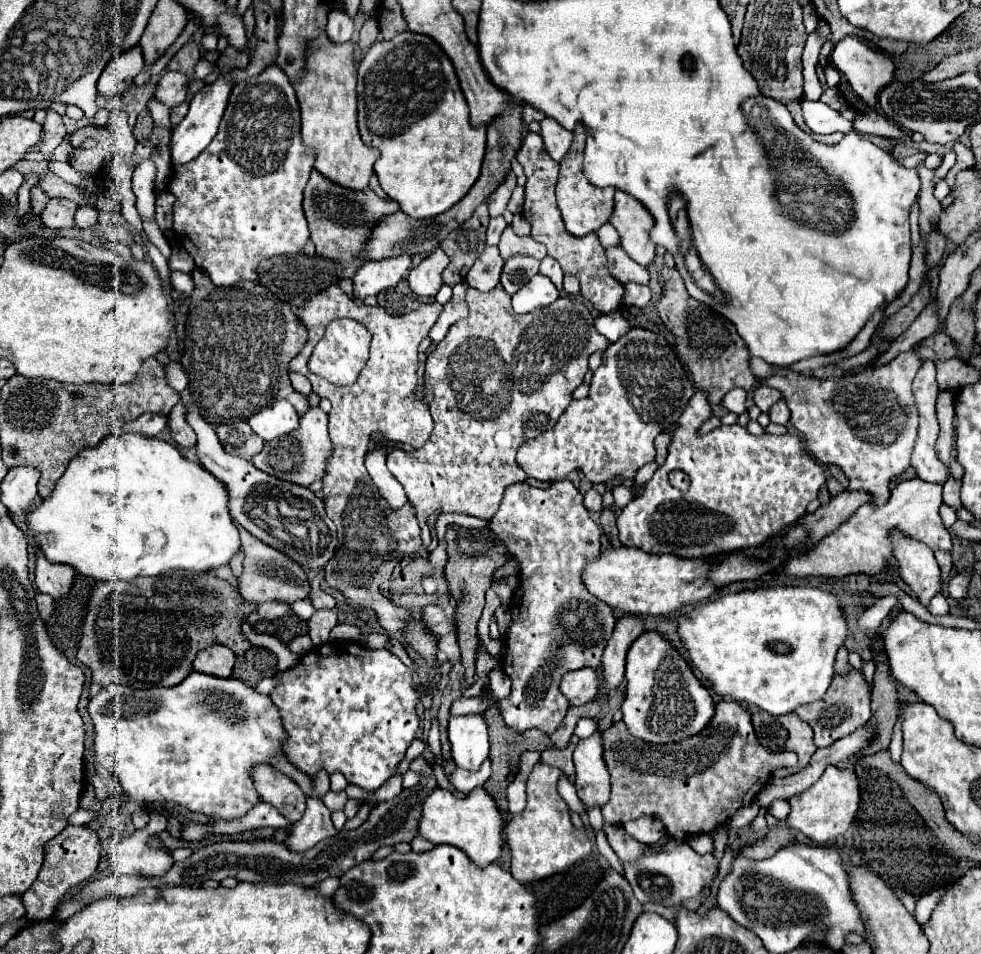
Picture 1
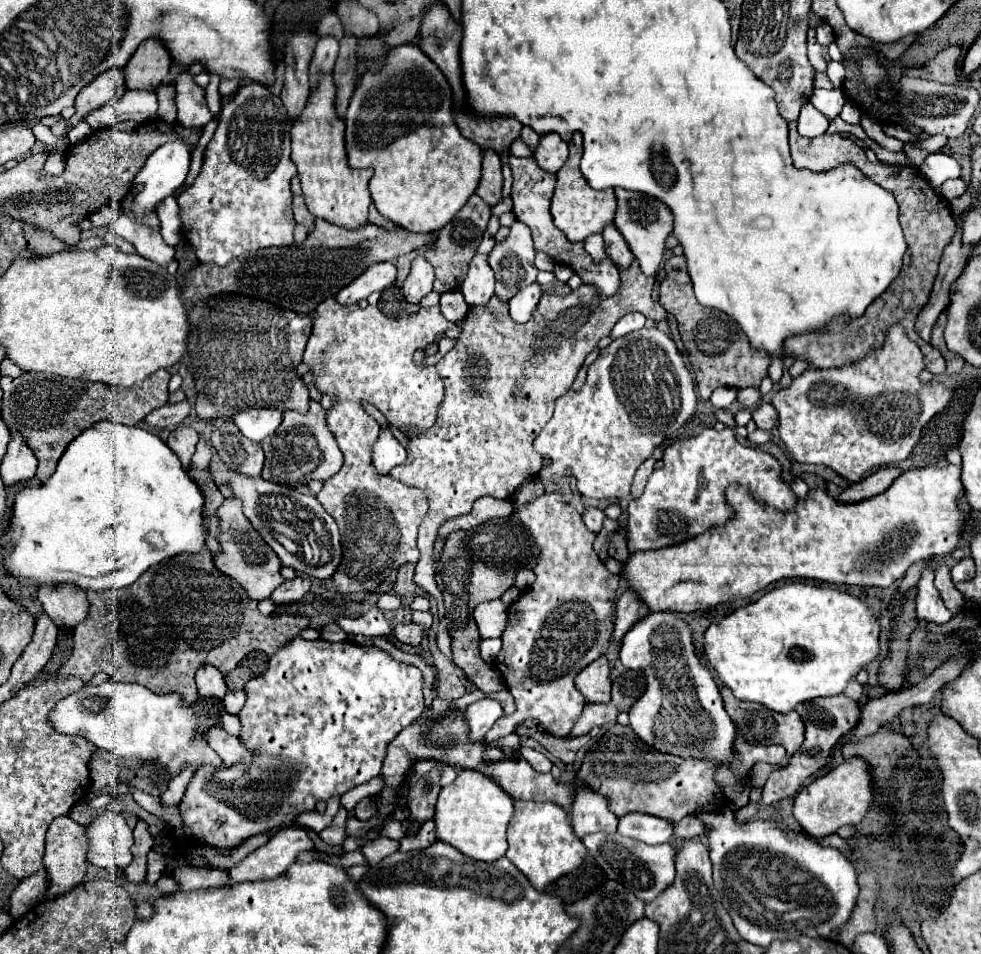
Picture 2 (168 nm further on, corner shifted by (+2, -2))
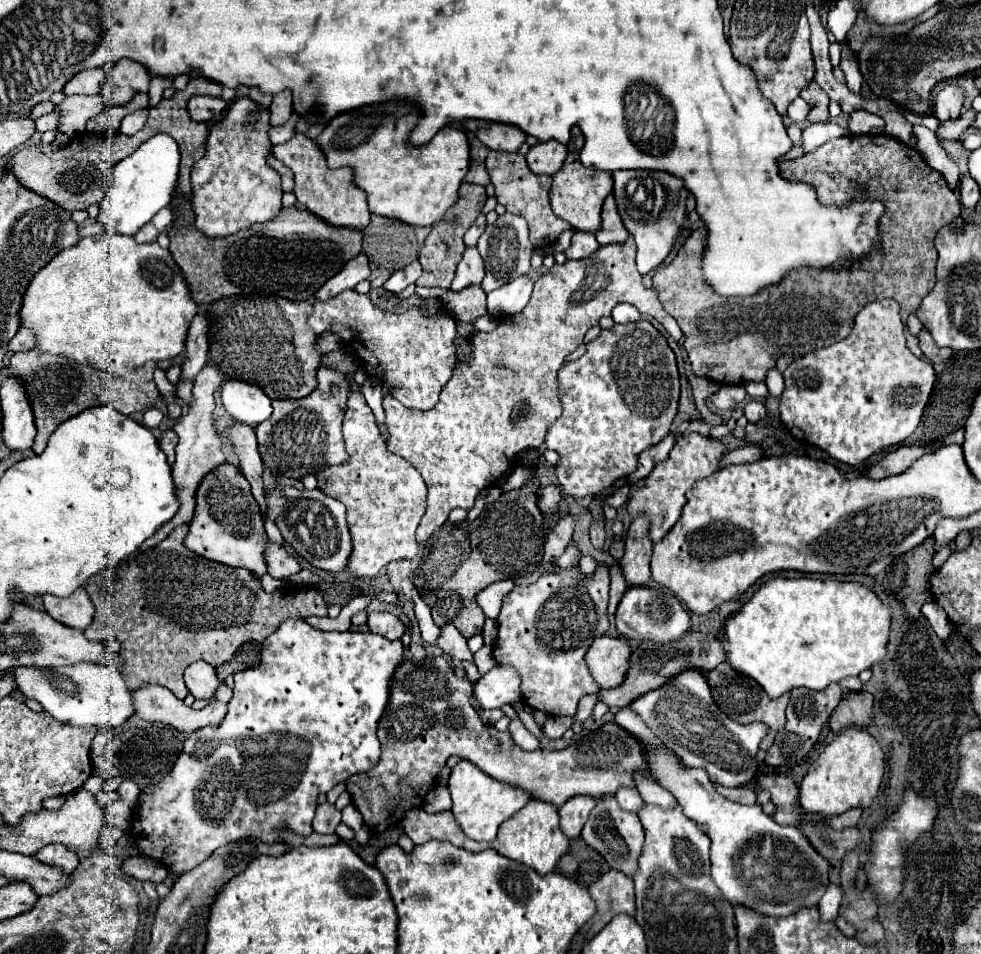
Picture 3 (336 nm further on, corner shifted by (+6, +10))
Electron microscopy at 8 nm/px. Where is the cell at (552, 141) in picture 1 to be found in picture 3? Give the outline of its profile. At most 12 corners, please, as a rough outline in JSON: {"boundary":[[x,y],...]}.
{"boundary":[[547,141],[529,149],[527,165],[535,175],[555,175],[567,147]]}

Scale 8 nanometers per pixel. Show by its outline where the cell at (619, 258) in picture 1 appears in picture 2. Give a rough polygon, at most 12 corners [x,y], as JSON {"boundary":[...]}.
{"boundary":[[613,223],[603,229],[605,251],[619,269],[633,263],[633,253]]}

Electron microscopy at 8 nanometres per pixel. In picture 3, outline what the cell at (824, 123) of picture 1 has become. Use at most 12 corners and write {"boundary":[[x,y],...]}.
{"boundary":[[801,97],[789,103],[787,115],[795,123],[803,123],[811,111]]}

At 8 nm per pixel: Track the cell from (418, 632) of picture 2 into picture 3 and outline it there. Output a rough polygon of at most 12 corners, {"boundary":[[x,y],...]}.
{"boundary":[[385,611],[369,613],[371,633],[401,639],[405,625]]}

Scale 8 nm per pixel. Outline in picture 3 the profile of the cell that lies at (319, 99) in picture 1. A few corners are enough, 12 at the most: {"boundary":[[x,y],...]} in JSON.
{"boundary":[[295,135],[271,149],[295,175],[295,197],[331,227],[363,231],[365,193],[351,169],[329,169]]}

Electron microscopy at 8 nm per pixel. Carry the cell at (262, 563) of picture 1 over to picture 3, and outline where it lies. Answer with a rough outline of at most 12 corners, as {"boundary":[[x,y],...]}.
{"boundary":[[231,463],[201,479],[185,547],[267,573],[267,533]]}

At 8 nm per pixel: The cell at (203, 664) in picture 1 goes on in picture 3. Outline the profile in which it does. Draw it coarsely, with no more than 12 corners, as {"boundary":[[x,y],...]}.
{"boundary":[[211,665],[187,667],[185,683],[195,699],[211,699],[221,681]]}

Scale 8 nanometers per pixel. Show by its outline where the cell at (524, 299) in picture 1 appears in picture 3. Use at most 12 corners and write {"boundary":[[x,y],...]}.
{"boundary":[[529,277],[491,291],[487,311],[507,317],[529,303],[533,281]]}

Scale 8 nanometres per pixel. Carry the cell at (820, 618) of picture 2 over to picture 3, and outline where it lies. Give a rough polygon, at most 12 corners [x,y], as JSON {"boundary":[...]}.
{"boundary":[[767,581],[727,619],[727,661],[771,699],[885,659],[863,583]]}

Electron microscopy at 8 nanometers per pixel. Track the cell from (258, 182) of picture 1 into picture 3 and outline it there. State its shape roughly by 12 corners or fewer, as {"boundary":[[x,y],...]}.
{"boundary":[[243,97],[191,169],[195,227],[227,237],[281,207],[269,111]]}

